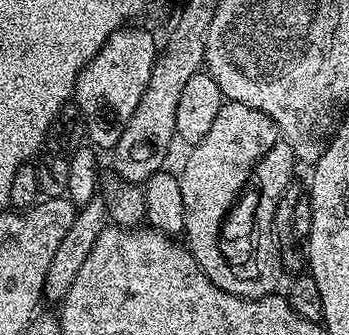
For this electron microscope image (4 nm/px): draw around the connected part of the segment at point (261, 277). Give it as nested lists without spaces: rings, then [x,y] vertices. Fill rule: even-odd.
[[[231,100],[223,103],[208,134],[204,134],[204,138],[200,138],[200,142],[187,152],[190,153],[177,177],[180,195],[184,197],[184,240],[200,270],[211,282],[220,286],[220,290],[228,290],[228,294],[236,294],[244,300],[275,295],[279,291],[278,275],[284,272],[284,268],[280,263],[278,244],[273,240],[274,215],[284,190],[292,182],[293,176],[290,175],[296,167],[294,151],[286,140],[280,138],[278,123],[252,106]]]

